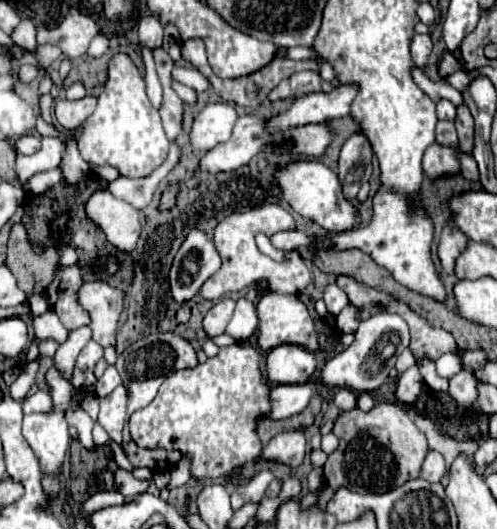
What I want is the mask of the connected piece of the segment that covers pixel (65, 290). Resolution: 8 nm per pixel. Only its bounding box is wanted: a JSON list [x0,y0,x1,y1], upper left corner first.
[44,262,90,330]

